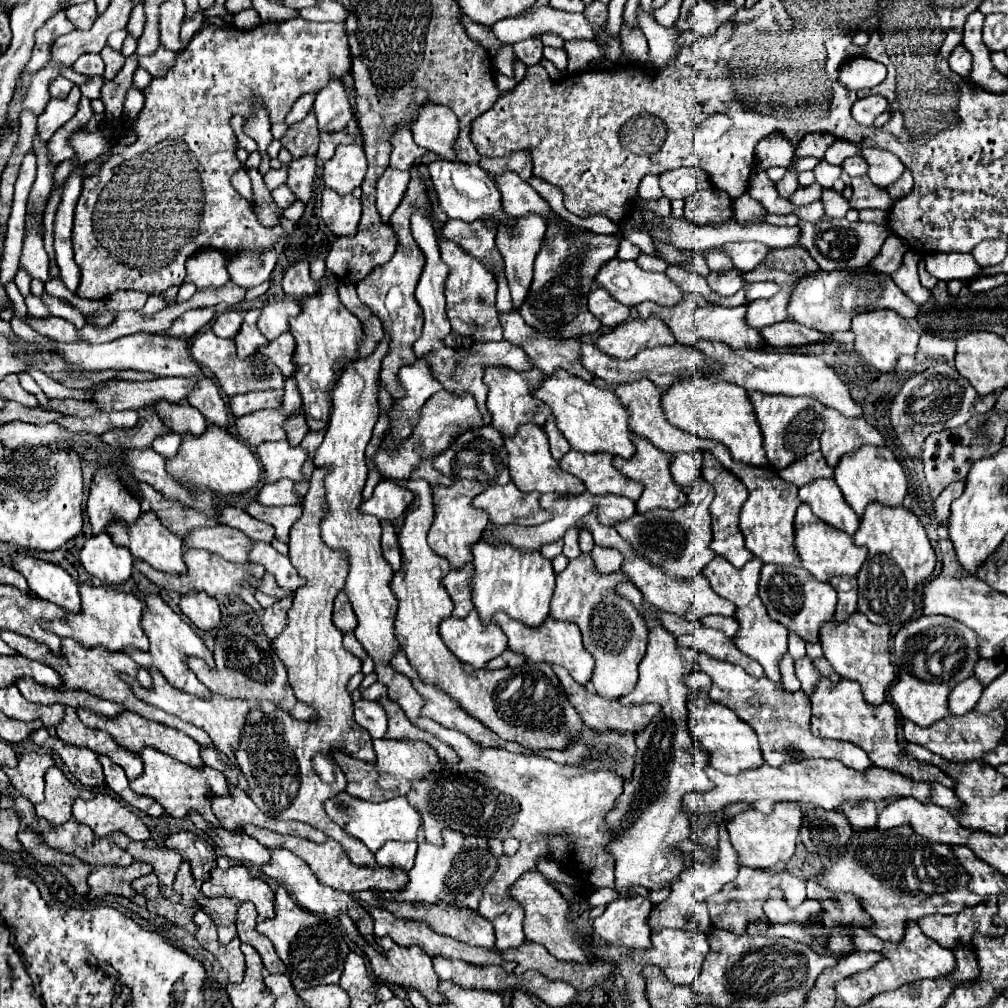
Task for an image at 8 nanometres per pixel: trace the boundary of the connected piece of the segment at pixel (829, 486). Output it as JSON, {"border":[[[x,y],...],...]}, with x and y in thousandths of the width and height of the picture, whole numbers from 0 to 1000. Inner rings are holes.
{"border":[[[810,476],[806,480],[800,480],[794,484],[792,492],[819,520],[823,520],[843,532],[849,530],[849,526],[853,522],[853,514],[849,512],[849,508],[845,508],[845,504],[837,496],[837,492],[827,476]]]}

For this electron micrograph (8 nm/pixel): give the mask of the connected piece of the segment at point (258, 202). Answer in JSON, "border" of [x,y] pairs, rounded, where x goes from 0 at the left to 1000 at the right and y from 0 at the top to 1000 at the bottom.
{"border":[[[246,169],[246,173],[248,173],[248,179],[250,179],[250,187],[254,190],[254,198],[250,202],[252,202],[252,208],[254,208],[256,218],[260,222],[264,222],[264,224],[276,222],[280,208],[274,206],[274,202],[270,200],[268,188],[264,187],[264,183],[260,179],[260,173],[256,169]]]}

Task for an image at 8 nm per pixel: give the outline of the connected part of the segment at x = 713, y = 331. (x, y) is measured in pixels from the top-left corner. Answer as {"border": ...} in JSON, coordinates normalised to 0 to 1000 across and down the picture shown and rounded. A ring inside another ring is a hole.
{"border":[[[679,292],[679,298],[675,298],[675,302],[671,302],[671,304],[657,306],[647,300],[637,300],[631,304],[631,308],[633,308],[635,317],[641,317],[643,313],[655,313],[655,317],[659,317],[659,321],[663,321],[663,325],[667,327],[671,339],[679,341],[679,343],[690,343],[692,337],[710,337],[710,339],[718,339],[726,345],[754,345],[758,341],[754,327],[744,325],[738,317],[740,304],[716,306],[716,304],[700,300],[698,294]]]}

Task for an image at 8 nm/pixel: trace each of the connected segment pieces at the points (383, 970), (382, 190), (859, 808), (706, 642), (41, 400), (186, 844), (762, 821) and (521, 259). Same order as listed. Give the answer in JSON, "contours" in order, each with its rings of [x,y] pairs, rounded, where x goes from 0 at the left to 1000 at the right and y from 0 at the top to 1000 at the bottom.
{"contours":[[[[337,907],[337,915],[343,923],[343,927],[361,942],[361,946],[365,948],[367,956],[369,956],[369,962],[371,966],[379,972],[379,974],[387,974],[387,976],[393,976],[393,978],[401,978],[401,980],[413,980],[419,984],[419,988],[427,994],[427,996],[438,996],[440,994],[440,988],[435,984],[435,968],[431,964],[431,958],[429,958],[429,950],[419,942],[419,940],[397,940],[389,931],[375,931],[375,938],[379,940],[379,944],[375,944],[373,940],[369,940],[355,925],[353,917],[347,913],[345,907]]],[[[383,167],[381,173],[373,181],[373,206],[381,220],[387,218],[389,210],[395,206],[403,185],[407,181],[407,171],[397,171],[391,167]]],[[[859,794],[859,798],[837,798],[837,808],[841,810],[845,821],[849,825],[853,823],[859,823],[859,821],[867,821],[869,819],[869,812],[871,812],[871,804],[869,804],[869,798],[865,798],[865,794]]],[[[696,621],[690,629],[675,631],[673,633],[673,639],[675,641],[688,643],[690,647],[696,647],[698,645],[706,653],[728,657],[728,659],[732,659],[734,653],[736,653],[736,647],[730,643],[730,639],[728,639],[726,633],[718,631],[718,627],[714,627],[714,625],[700,623],[700,621]]],[[[20,369],[18,371],[18,375],[20,375],[20,381],[22,381],[22,385],[26,387],[26,389],[30,389],[30,391],[34,391],[36,395],[38,395],[38,400],[41,403],[45,403],[48,401],[48,395],[46,395],[46,391],[38,385],[38,381],[32,377],[32,373],[28,373],[28,369]]],[[[177,825],[165,831],[165,841],[177,843],[187,851],[190,859],[190,867],[196,875],[208,871],[208,865],[214,859],[214,845],[206,835],[194,831],[190,825]]],[[[786,796],[768,798],[764,808],[742,804],[742,806],[734,806],[728,812],[720,813],[724,835],[728,843],[732,845],[732,857],[748,859],[748,861],[750,859],[766,861],[772,855],[784,853],[790,841],[794,819],[796,819],[796,806],[792,798],[786,798]]],[[[520,214],[514,216],[510,224],[498,224],[492,232],[492,246],[496,248],[500,262],[502,262],[502,276],[504,276],[504,284],[508,290],[508,300],[512,302],[512,306],[516,306],[516,302],[520,300],[520,294],[524,292],[524,286],[528,282],[528,266],[530,266],[530,256],[532,250],[538,246],[538,238],[540,238],[540,230],[542,230],[542,218],[538,214]]]]}

